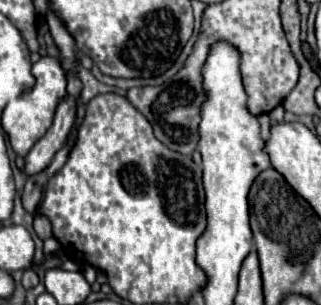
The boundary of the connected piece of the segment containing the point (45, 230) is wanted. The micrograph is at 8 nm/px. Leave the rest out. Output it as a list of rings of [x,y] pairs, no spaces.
[[[34,216],[34,232],[38,234],[38,238],[46,240],[52,236],[52,226],[50,226],[50,220],[44,218],[44,216]]]

